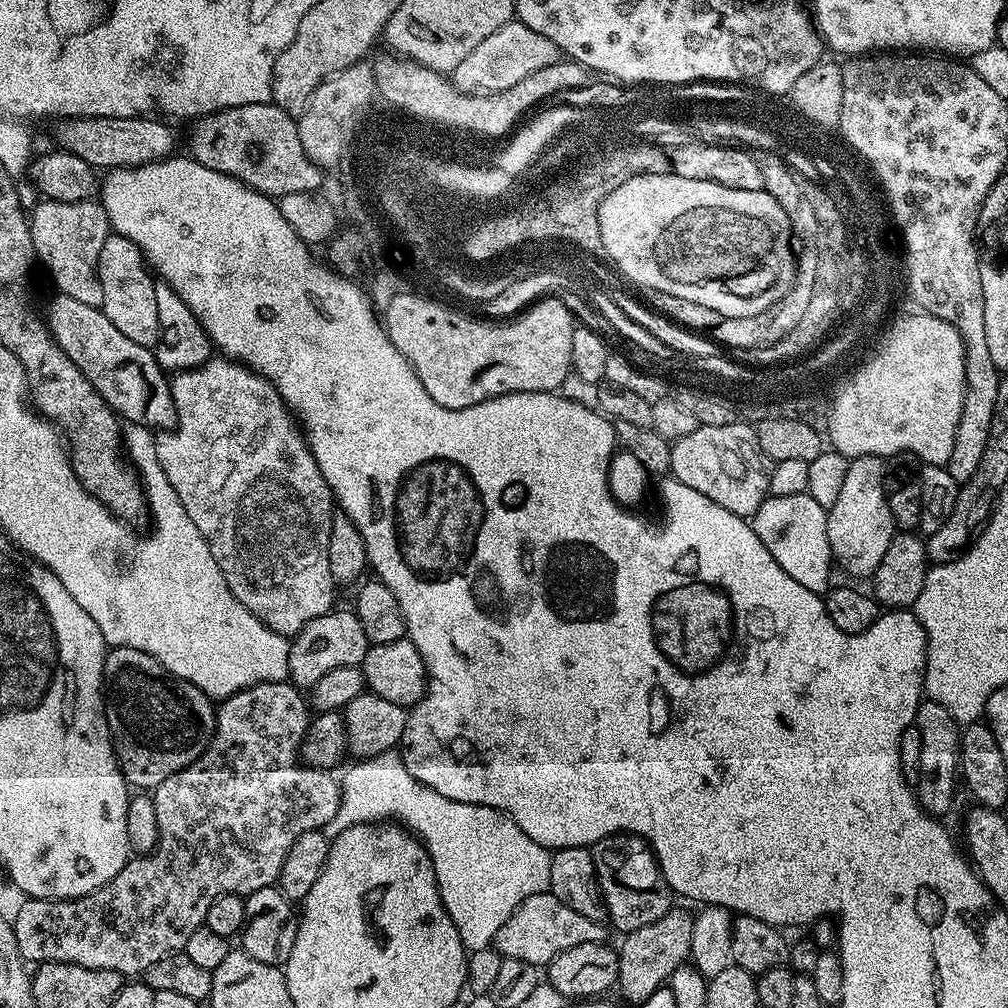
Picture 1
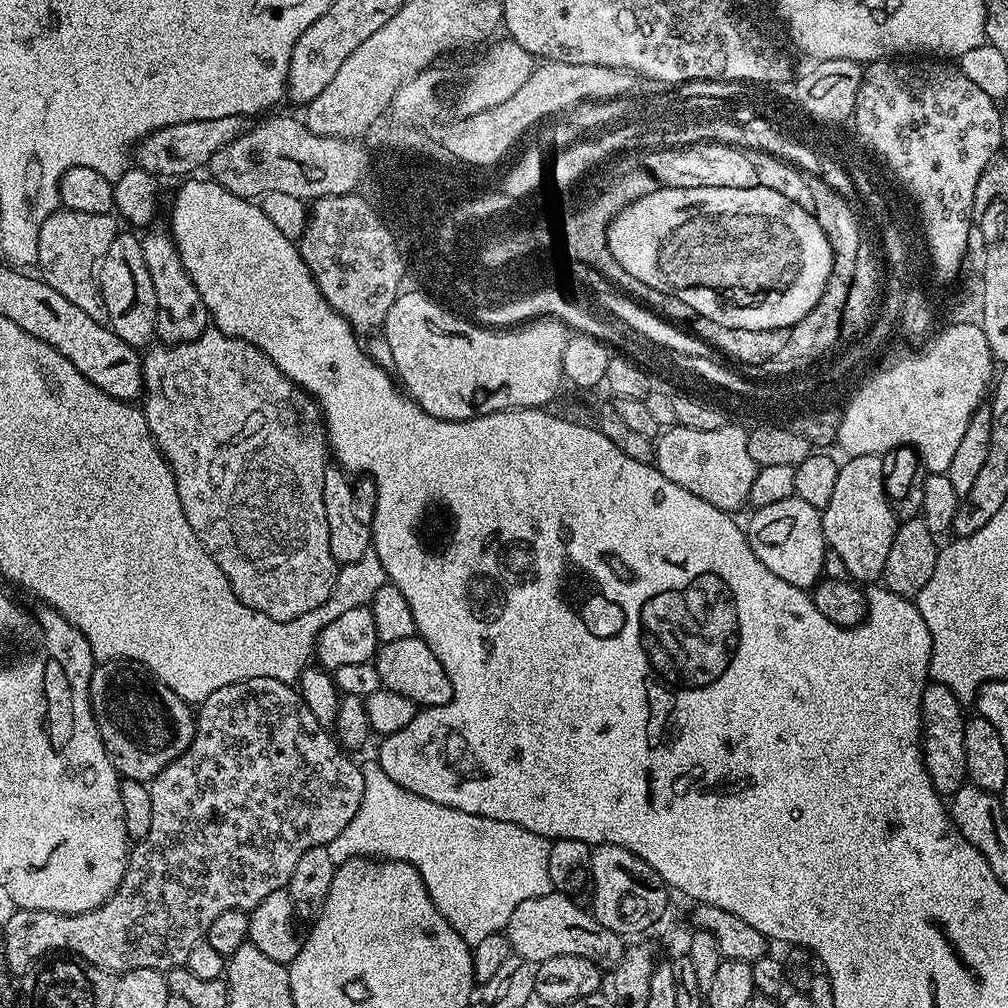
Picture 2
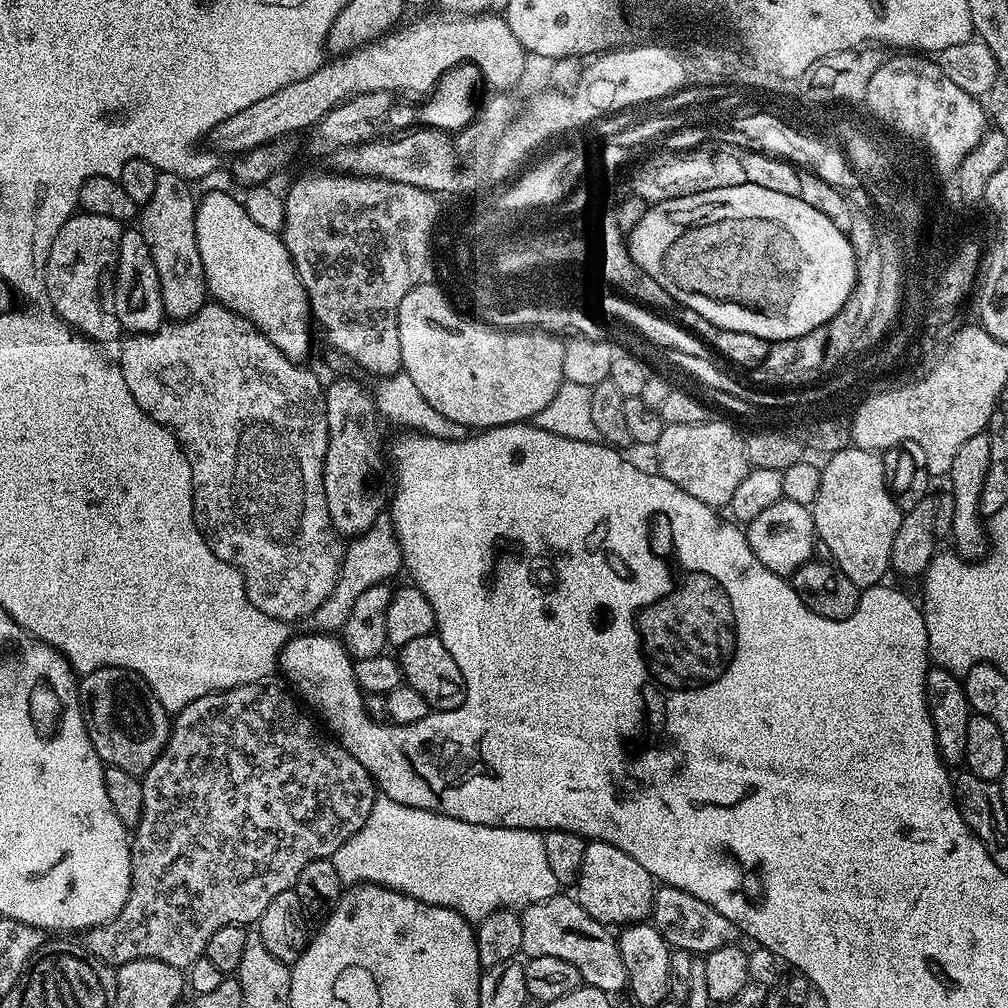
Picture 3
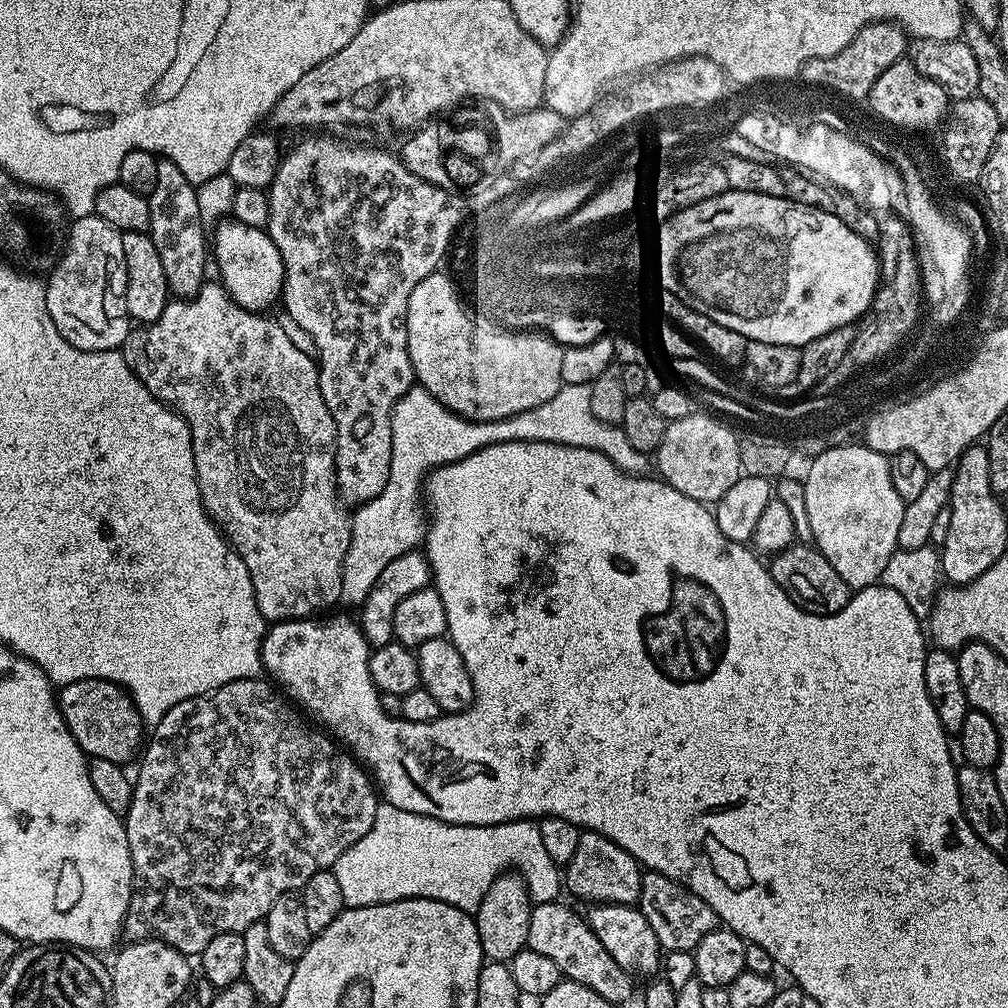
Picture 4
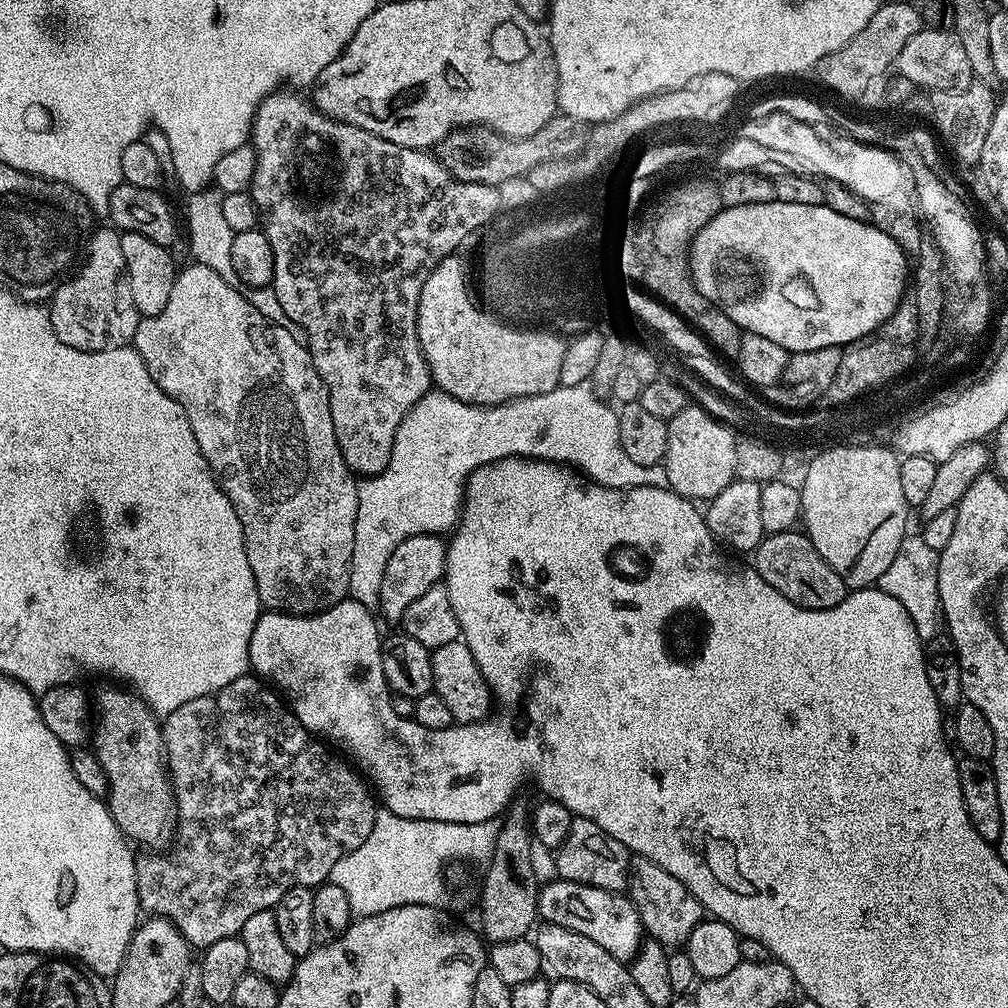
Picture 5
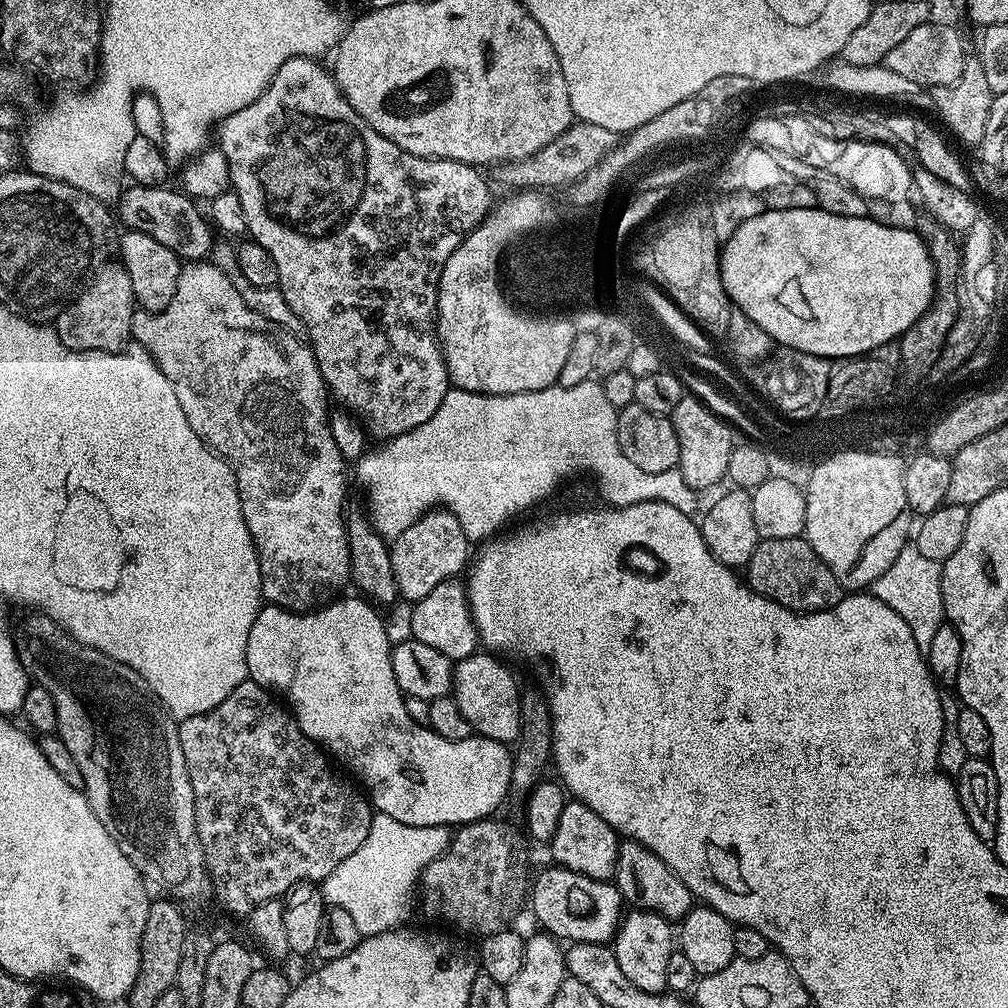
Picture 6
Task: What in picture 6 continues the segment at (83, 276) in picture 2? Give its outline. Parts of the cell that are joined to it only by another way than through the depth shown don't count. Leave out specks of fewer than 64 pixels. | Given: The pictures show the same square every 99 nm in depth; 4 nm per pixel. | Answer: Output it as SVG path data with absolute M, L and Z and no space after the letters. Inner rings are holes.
M119 263L99 269L80 295L56 317L54 327L60 341L75 352L118 352L129 343L132 319L138 310L130 274Z

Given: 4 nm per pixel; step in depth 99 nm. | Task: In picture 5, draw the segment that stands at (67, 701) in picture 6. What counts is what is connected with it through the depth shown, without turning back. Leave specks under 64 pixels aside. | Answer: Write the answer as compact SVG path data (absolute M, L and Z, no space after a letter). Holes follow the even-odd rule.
M104 688L97 694L96 700L94 696L94 731L90 736L90 744L98 762L102 762L102 770L106 770L106 803L114 822L133 845L149 844L152 847L149 849L164 850L173 839L177 818L172 782L166 767L162 724L156 713L150 711L145 700L131 690L120 688Z

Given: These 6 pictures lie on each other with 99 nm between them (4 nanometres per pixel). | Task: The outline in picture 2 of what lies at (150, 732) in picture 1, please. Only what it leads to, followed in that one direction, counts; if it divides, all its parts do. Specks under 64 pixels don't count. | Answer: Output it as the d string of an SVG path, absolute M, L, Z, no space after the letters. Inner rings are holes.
M105 660L92 669L92 713L106 754L125 780L152 781L190 746L196 733L196 712L153 672L133 660Z

